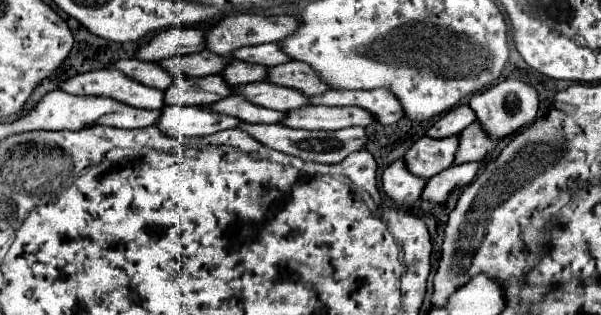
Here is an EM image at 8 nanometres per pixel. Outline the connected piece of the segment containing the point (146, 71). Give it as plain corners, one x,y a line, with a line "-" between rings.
128,59
128,61
116,61
114,65
110,65
112,69
120,69
124,71
128,77
134,77
136,81
148,85
148,87
158,87
158,89
166,89
170,87
172,79
176,79
174,75
170,75
170,71
166,71
162,65
152,63
152,61
140,61
140,59

